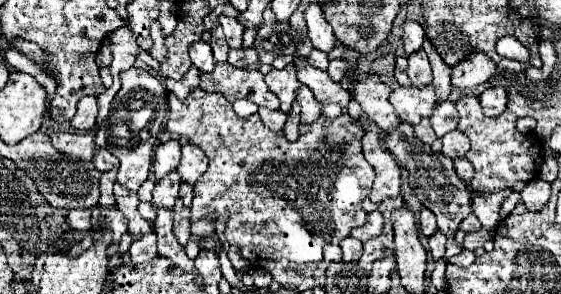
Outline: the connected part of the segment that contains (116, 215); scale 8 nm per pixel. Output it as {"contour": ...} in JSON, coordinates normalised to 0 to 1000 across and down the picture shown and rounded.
{"contour":[[[207,701],[193,707],[193,721],[185,735],[185,755],[203,789],[203,823],[214,823],[214,803],[221,789],[228,789],[228,748],[217,735],[217,721]]]}

